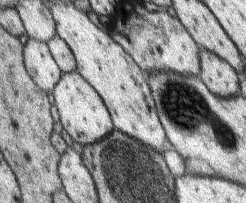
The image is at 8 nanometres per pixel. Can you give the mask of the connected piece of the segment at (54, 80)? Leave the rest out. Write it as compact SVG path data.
M26 38L24 61L32 79L52 95L64 72L54 59L48 43Z

